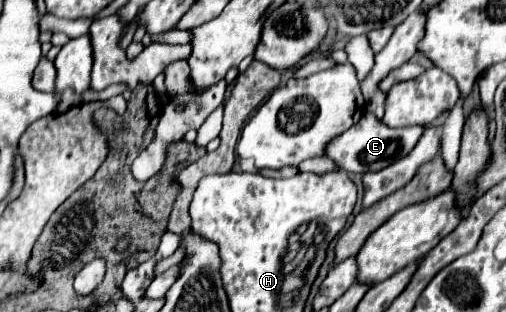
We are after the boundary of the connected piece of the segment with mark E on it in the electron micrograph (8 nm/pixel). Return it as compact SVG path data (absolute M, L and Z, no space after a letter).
M364 113L356 125L346 129L340 137L334 137L334 141L328 141L328 149L324 149L324 155L336 163L338 169L346 173L368 173L368 171L380 171L388 167L392 161L408 155L416 141L420 139L424 127L402 127L392 129L384 125L382 121L376 121L372 113Z

